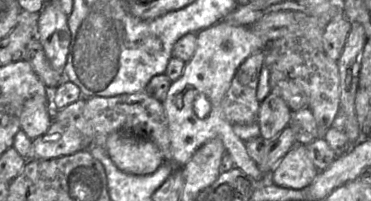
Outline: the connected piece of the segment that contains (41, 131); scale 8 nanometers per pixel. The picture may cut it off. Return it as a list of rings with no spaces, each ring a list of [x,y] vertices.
[[[34,97],[24,104],[20,116],[20,127],[30,139],[44,135],[53,122],[53,111],[50,100],[46,97]]]

